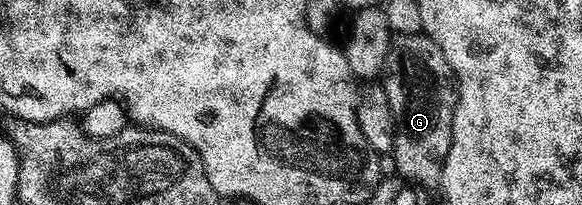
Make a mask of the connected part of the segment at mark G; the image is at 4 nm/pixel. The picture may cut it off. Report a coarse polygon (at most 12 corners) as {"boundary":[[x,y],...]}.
{"boundary":[[425,33],[394,34],[380,83],[397,173],[437,187],[458,103]]}

